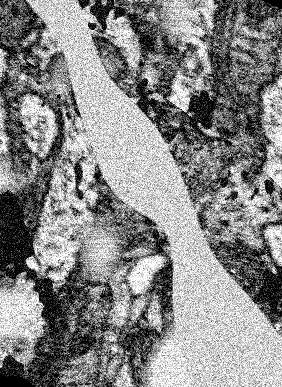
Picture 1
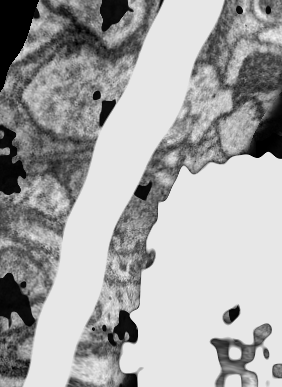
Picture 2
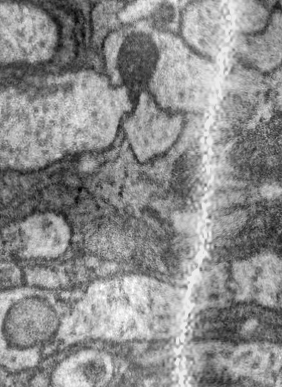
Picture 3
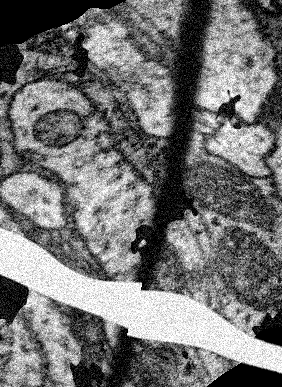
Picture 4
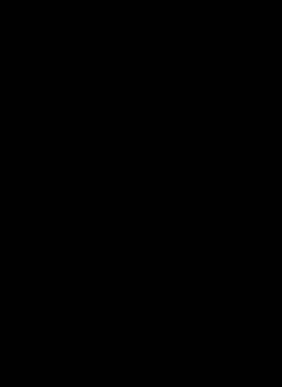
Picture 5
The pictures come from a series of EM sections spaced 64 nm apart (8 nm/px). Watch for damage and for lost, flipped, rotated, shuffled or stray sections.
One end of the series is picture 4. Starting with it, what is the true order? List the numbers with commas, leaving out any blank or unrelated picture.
4, 1, 3, 2

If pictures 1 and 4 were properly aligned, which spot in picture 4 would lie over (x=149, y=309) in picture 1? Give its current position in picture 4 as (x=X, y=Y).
(x=211, y=221)

